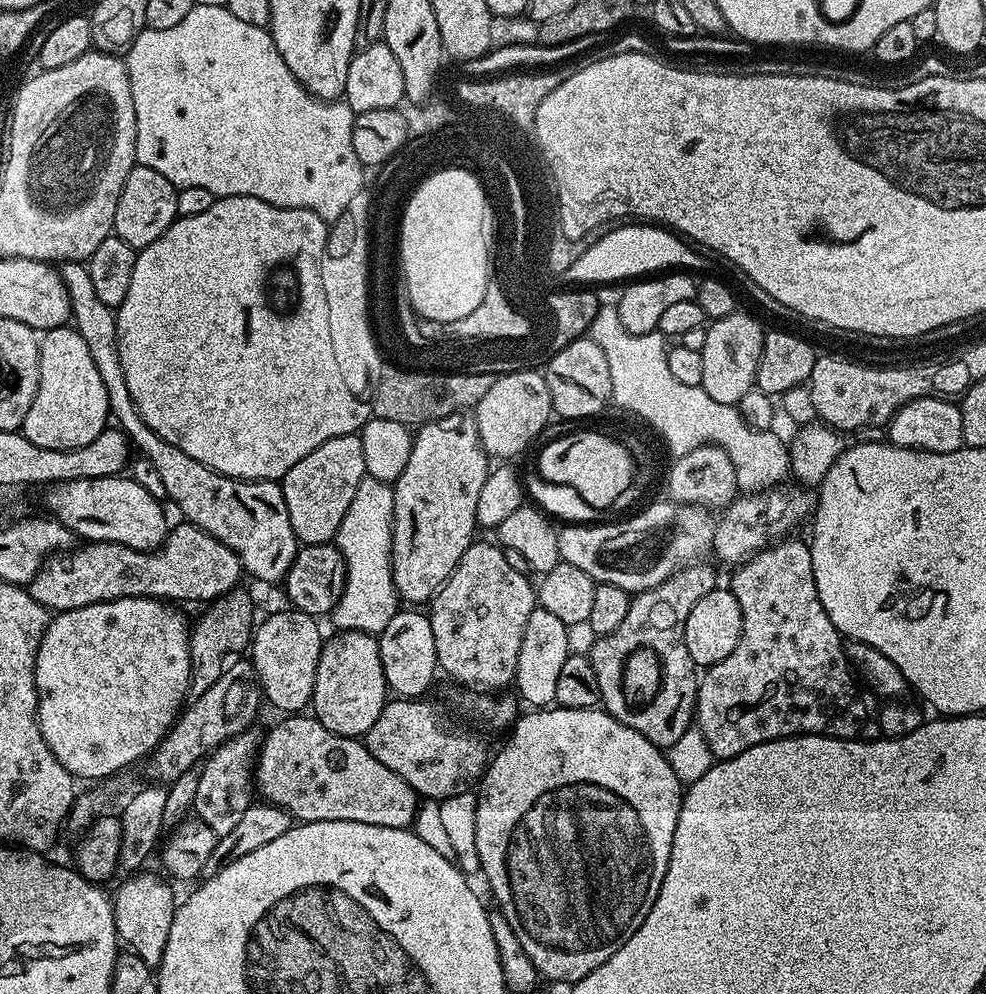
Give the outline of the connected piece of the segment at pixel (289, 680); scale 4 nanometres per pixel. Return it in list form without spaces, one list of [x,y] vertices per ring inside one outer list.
[[[287,611],[276,612],[255,625],[250,659],[256,667],[263,699],[267,703],[269,700],[280,714],[300,714],[312,703],[314,678],[325,637],[320,636],[317,617],[305,612]]]

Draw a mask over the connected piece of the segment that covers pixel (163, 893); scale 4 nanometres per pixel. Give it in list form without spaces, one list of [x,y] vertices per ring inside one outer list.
[[[145,870],[133,873],[132,878],[128,879],[114,894],[113,908],[115,910],[115,930],[117,937],[126,945],[136,956],[142,958],[148,968],[156,969],[160,966],[162,954],[165,953],[166,942],[169,938],[171,923],[178,907],[178,896],[174,894],[173,888],[164,882],[158,875]]]

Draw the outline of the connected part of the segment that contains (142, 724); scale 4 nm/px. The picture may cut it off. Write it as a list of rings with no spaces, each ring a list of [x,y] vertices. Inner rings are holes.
[[[127,596],[117,600],[98,602],[90,606],[82,606],[74,610],[57,612],[49,619],[46,626],[46,634],[42,638],[42,646],[38,646],[38,658],[36,659],[36,690],[38,692],[38,710],[36,717],[42,730],[42,738],[46,738],[46,746],[66,766],[66,770],[77,781],[100,782],[105,778],[115,777],[115,772],[131,766],[135,760],[147,757],[156,751],[160,741],[176,722],[186,704],[188,695],[188,683],[191,680],[190,650],[188,649],[188,638],[190,635],[190,624],[184,621],[184,616],[179,612],[175,603],[167,600],[155,600],[149,596]]]

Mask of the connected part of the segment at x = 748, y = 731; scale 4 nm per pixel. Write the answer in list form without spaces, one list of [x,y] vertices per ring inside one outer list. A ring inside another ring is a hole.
[[[781,538],[769,544],[733,571],[736,573],[730,587],[742,608],[742,634],[734,651],[699,677],[694,709],[695,727],[706,738],[713,757],[720,760],[729,760],[750,746],[783,736],[833,736],[850,740],[861,735],[864,700],[856,689],[845,641],[818,598],[811,547],[805,541],[803,544],[792,539],[796,538]]]

